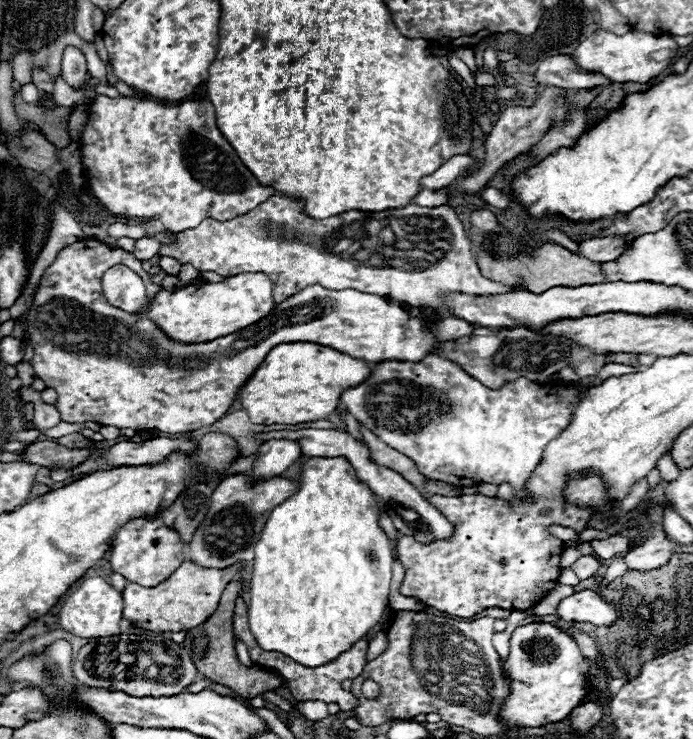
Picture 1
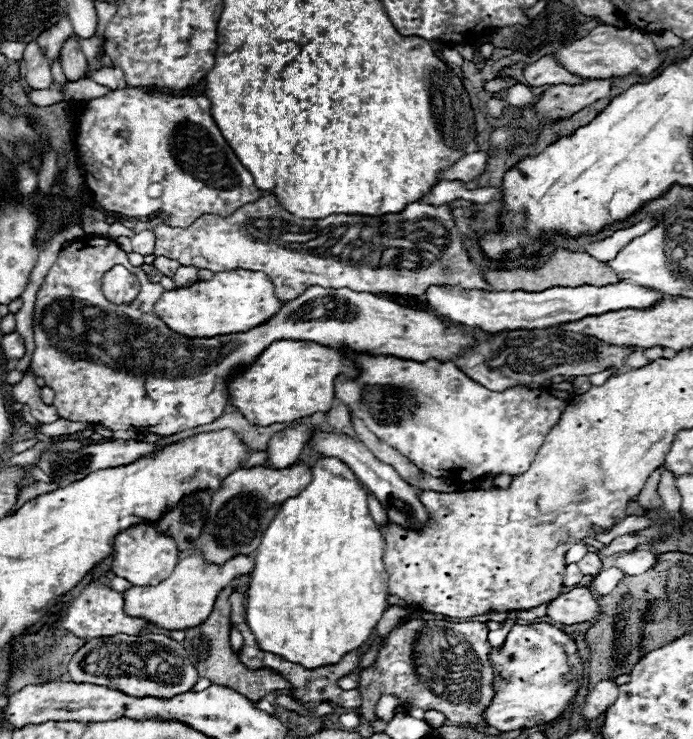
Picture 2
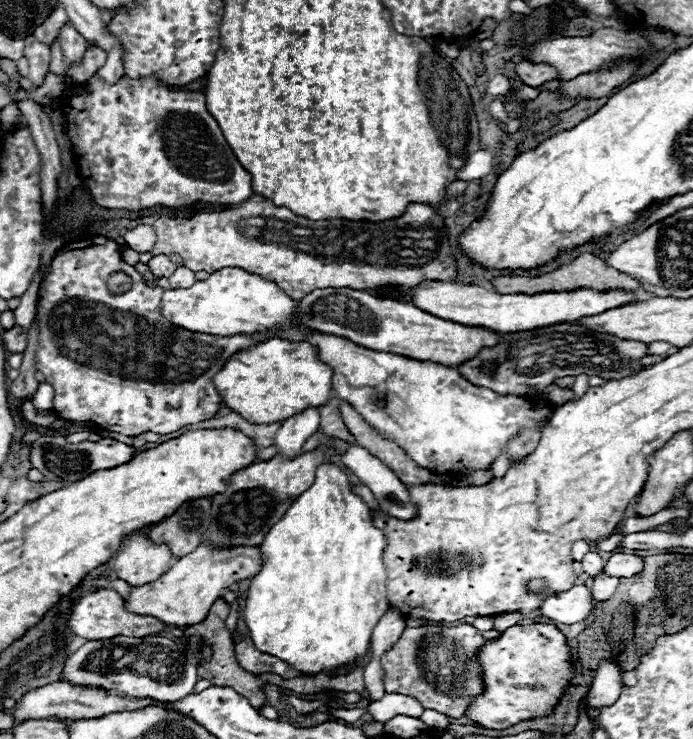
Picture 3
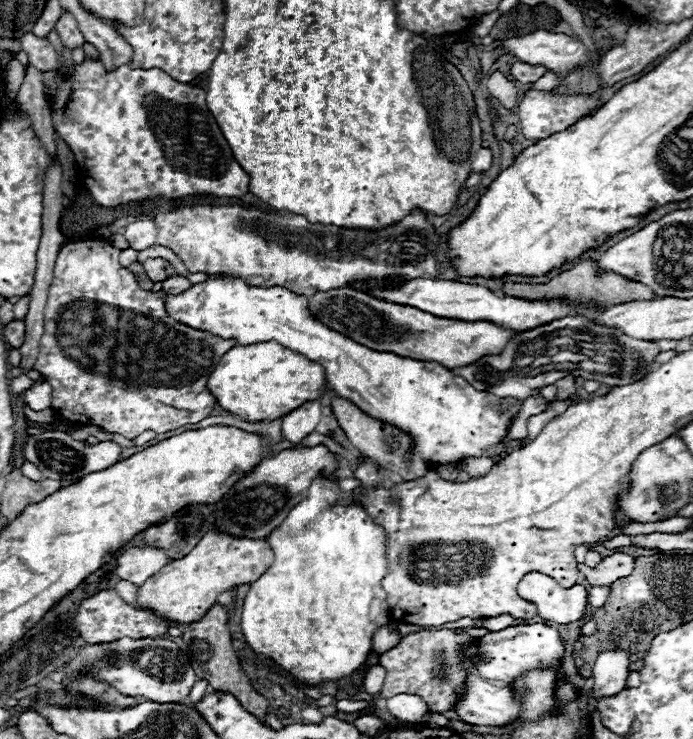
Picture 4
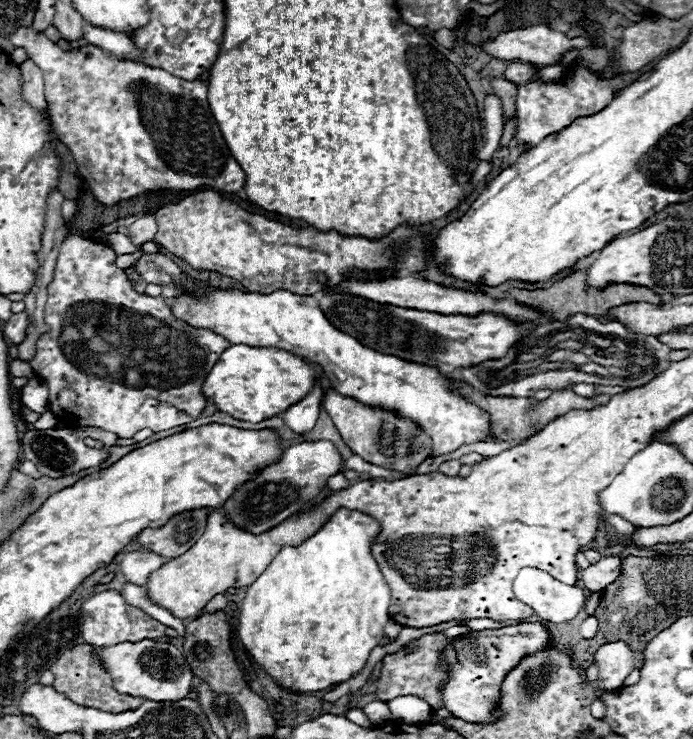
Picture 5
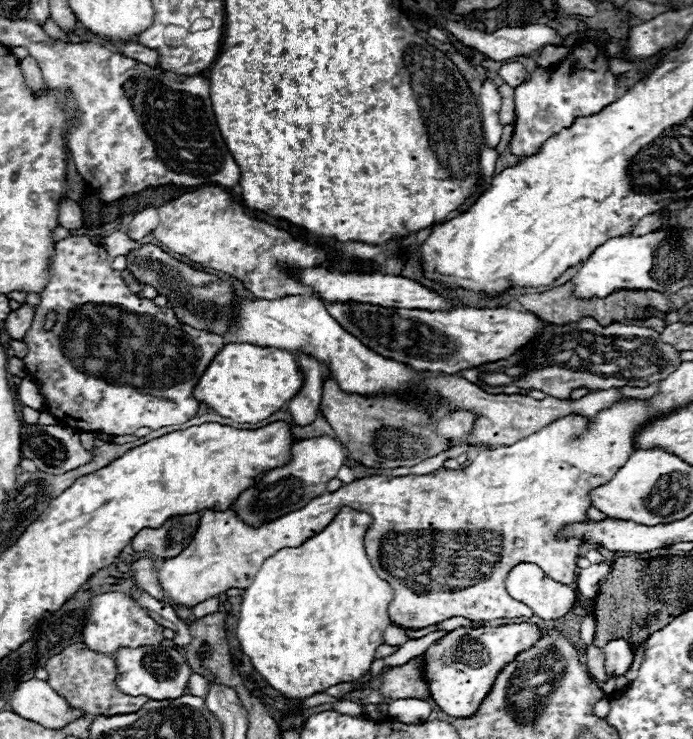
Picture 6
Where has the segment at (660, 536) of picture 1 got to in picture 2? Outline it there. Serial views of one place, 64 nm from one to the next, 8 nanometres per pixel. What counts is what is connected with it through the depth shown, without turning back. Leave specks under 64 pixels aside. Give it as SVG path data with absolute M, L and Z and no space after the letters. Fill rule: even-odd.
M657 469L648 478L643 490L637 497L637 502L646 510L654 512L663 508L663 501L658 496L658 486L661 480L661 473ZM644 548L644 550L632 550L628 554L622 554L618 558L614 558L614 564L618 568L624 570L624 574L630 574L630 576L636 576L636 574L642 574L646 570L650 570L654 564L656 564L656 558L660 554L654 550L654 548Z

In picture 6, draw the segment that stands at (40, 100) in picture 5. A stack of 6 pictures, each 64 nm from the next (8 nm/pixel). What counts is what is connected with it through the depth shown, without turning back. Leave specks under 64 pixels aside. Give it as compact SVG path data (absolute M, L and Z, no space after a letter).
M26 56L24 60L20 60L20 70L26 78L26 86L30 88L30 92L38 92L42 88L42 72L36 64L36 60L32 56Z

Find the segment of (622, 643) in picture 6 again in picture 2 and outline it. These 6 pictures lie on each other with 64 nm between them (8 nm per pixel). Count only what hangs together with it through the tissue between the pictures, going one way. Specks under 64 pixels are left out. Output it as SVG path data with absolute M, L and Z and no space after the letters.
M602 680L594 686L594 690L586 696L586 702L578 708L578 714L584 722L596 720L598 716L602 716L606 712L606 708L610 704L614 704L614 700L618 698L618 686L614 680Z

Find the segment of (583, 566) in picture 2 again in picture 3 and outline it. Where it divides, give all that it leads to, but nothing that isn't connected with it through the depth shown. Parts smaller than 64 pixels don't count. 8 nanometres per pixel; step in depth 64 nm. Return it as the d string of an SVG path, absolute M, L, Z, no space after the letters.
M588 552L584 556L584 560L582 560L582 566L584 566L584 572L588 576L594 576L604 568L604 558L600 554L596 554L596 552Z

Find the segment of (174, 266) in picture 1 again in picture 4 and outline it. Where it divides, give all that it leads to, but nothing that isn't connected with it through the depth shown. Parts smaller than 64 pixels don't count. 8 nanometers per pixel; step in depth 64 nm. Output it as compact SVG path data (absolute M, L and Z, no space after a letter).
M150 258L142 266L152 282L162 282L162 280L174 276L174 268L170 266L170 262L166 262L162 258Z

